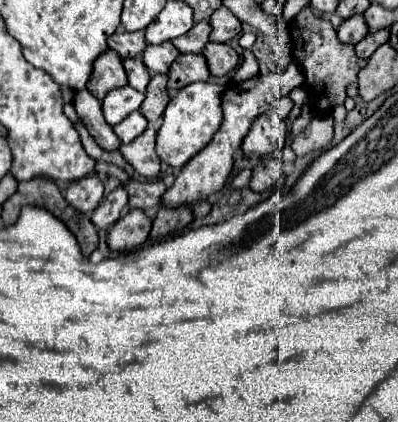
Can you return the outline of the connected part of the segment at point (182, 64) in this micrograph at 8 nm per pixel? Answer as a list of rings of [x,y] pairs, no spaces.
[[[179,54],[169,68],[167,88],[179,90],[191,82],[199,80],[205,82],[207,78],[209,78],[209,68],[203,54]]]

